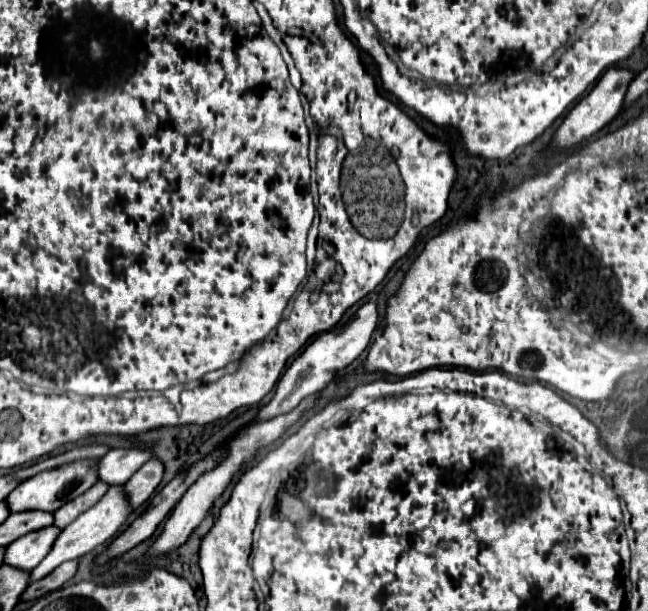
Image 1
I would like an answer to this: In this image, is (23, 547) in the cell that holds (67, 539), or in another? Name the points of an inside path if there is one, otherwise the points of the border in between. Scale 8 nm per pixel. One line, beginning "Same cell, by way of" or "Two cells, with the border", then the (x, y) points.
Two cells, with the border (29, 573), (48, 555), (61, 531)

